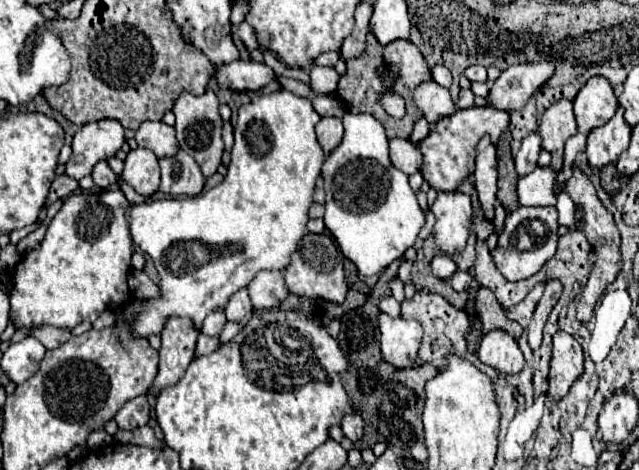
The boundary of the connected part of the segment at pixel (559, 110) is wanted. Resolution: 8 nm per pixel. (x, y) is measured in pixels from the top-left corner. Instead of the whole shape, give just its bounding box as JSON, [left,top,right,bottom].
[537,99,577,171]

